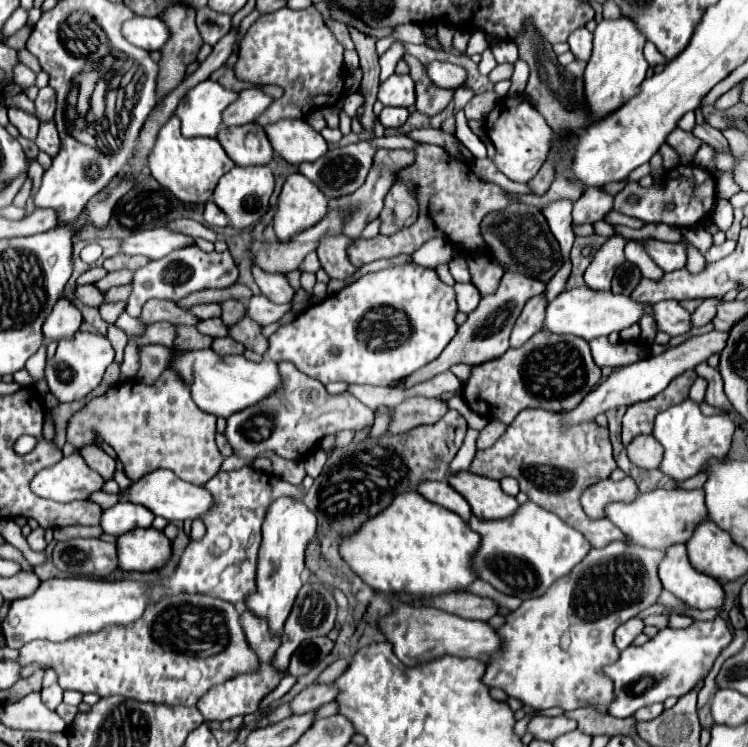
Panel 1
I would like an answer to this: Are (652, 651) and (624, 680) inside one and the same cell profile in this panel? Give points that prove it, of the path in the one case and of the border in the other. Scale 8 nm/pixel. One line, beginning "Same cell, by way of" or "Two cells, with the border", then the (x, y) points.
Same cell, by way of (641, 664)

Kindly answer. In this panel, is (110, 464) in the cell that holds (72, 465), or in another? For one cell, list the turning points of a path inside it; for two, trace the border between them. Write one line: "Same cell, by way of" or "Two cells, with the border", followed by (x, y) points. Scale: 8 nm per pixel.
Two cells, with the border (79, 450), (80, 455), (86, 462), (86, 465), (88, 465), (90, 469), (96, 471), (96, 473), (99, 473), (105, 479), (105, 481)

